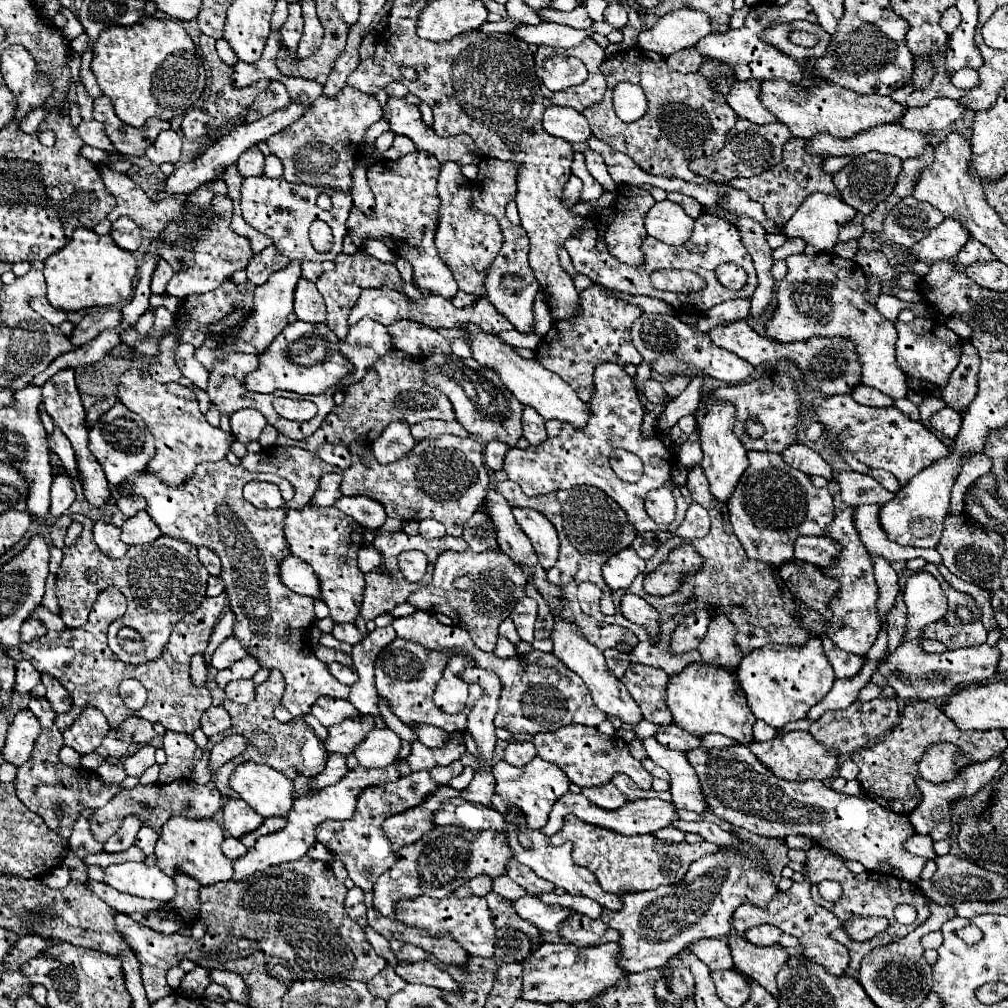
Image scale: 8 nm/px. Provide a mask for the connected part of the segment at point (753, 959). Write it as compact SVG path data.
M730 935L728 945L732 951L734 967L754 979L758 985L768 989L776 999L780 997L780 989L776 985L778 971L786 965L788 953L780 945L770 947L754 947L744 937Z

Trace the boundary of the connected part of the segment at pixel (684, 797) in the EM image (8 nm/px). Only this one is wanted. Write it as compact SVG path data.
M648 737L642 743L644 743L644 749L648 751L648 757L672 775L672 785L670 785L672 805L676 809L706 813L708 805L700 791L698 775L694 773L694 767L688 763L686 755L662 747L654 737Z

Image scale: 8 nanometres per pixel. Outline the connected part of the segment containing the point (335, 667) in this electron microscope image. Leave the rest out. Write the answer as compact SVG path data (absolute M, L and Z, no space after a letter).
M330 663L328 669L330 669L330 673L334 673L334 677L336 677L340 683L348 683L348 679L356 679L356 677L358 677L354 669L344 667L344 665L340 665L340 663Z

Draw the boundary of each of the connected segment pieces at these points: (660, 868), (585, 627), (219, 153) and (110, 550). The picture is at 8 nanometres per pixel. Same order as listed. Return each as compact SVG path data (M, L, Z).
M566 817L564 827L550 837L550 845L562 845L564 841L572 843L572 859L576 865L582 865L590 869L600 887L610 893L636 893L636 891L648 891L656 889L660 885L674 885L682 881L688 867L708 855L718 853L718 847L702 841L702 843L664 843L652 835L618 835L610 829L602 829L584 821L578 821L578 817Z
M574 607L572 613L566 613L566 617L574 617L582 629L582 635L592 643L596 645L598 649L618 649L622 653L630 653L630 649L634 649L638 637L624 629L624 627L618 627L618 625L608 625L608 623L598 623L596 629L590 629L592 625L592 617L588 615L582 615L580 607Z
M304 97L304 99L292 101L292 103L290 103L288 107L284 107L284 109L276 109L274 113L270 113L270 115L266 115L266 117L254 121L254 123L244 123L244 125L236 127L230 135L226 135L226 137L222 137L220 141L216 141L214 145L210 145L204 155L200 155L198 159L186 163L186 165L182 165L182 167L178 167L178 169L164 181L164 191L162 191L162 193L168 193L168 195L188 195L190 191L196 189L198 183L202 185L202 183L212 181L212 179L218 177L228 165L236 163L238 157L240 157L248 147L252 147L252 145L256 145L256 143L260 143L260 141L266 141L270 135L286 129L286 127L292 125L294 121L298 121L298 119L306 113L308 107L310 107L308 97Z
M104 521L94 523L94 541L104 555L114 557L114 559L124 557L128 551L128 545L120 541L120 529Z

